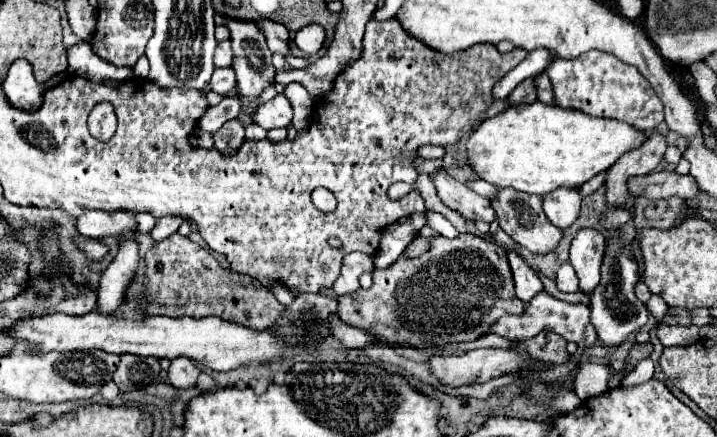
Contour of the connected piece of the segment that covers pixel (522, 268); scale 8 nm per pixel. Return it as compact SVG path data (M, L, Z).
M508 253L508 263L514 275L514 285L516 285L516 297L524 303L528 303L536 293L542 291L542 283L536 277L536 273L524 263L524 259L516 253Z

